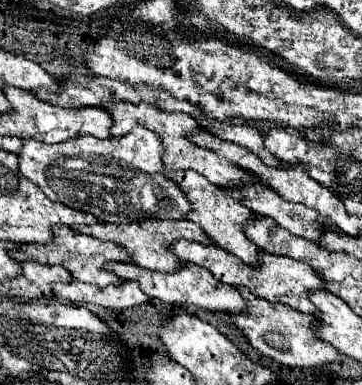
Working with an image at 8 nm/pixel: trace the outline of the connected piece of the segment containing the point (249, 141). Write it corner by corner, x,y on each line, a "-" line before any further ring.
246,124
240,126
240,146
246,146
248,150
252,150
264,164
268,164
268,166
276,164
276,168
280,166
280,160
276,160
276,156
272,156
272,154
266,150
266,146
264,146
264,136
262,136
262,132
258,132
256,128
246,126

